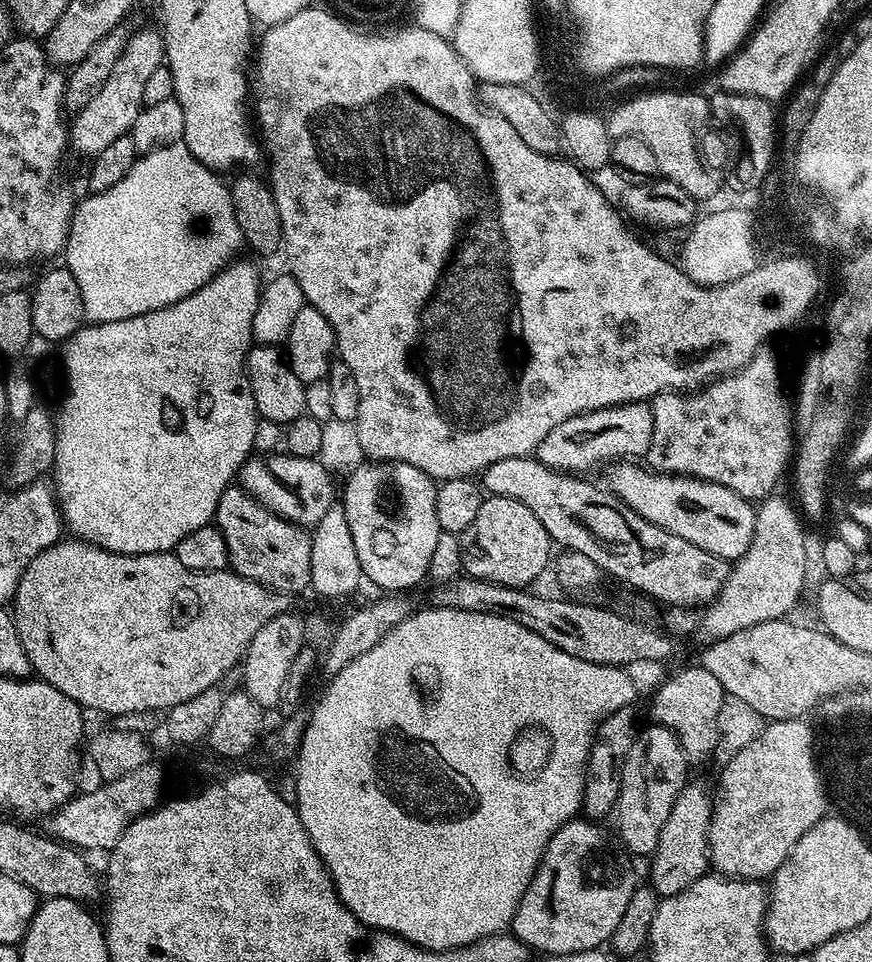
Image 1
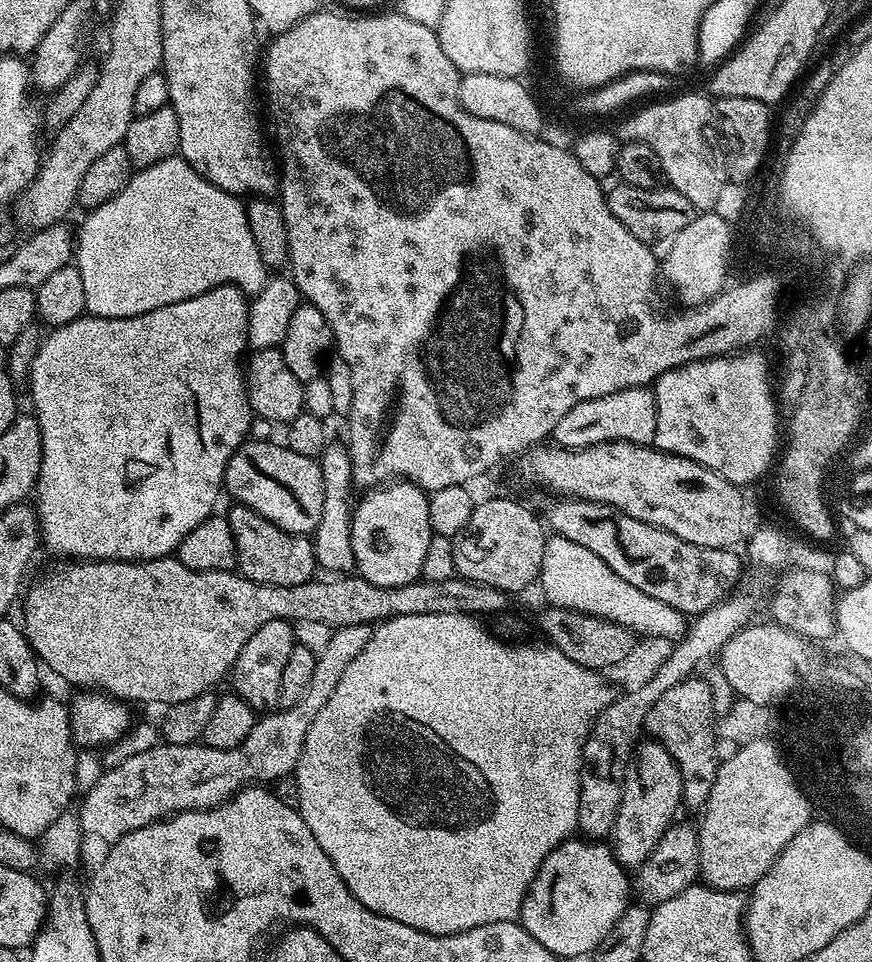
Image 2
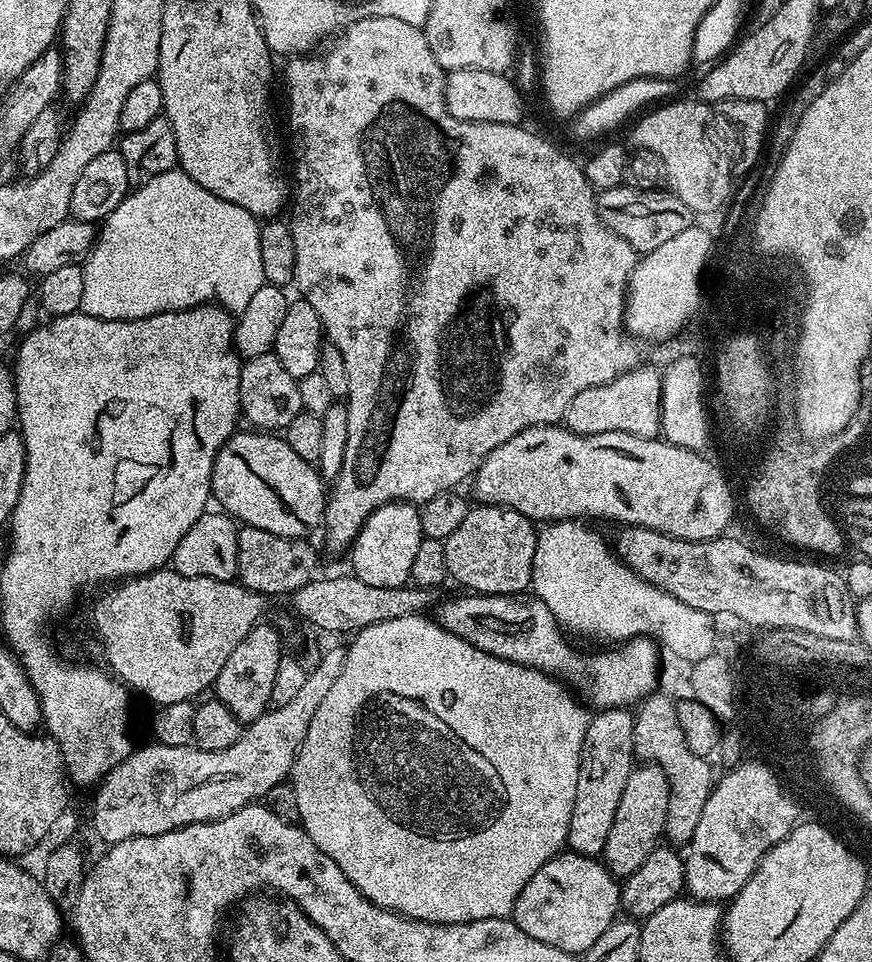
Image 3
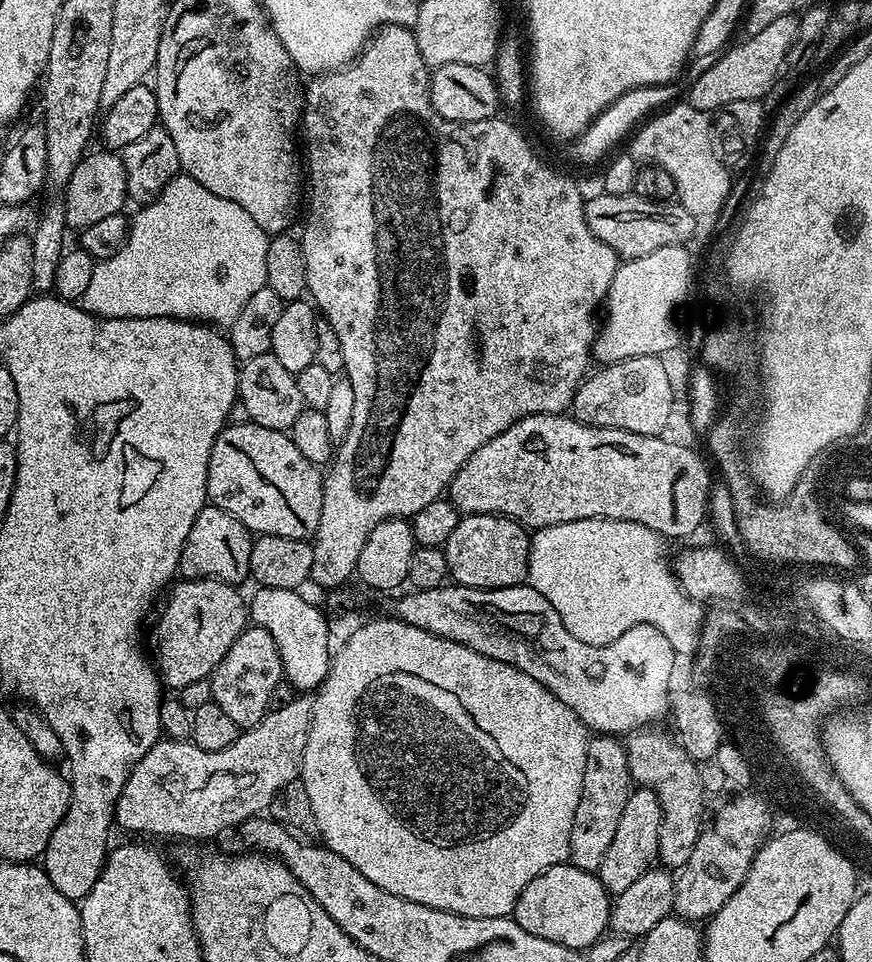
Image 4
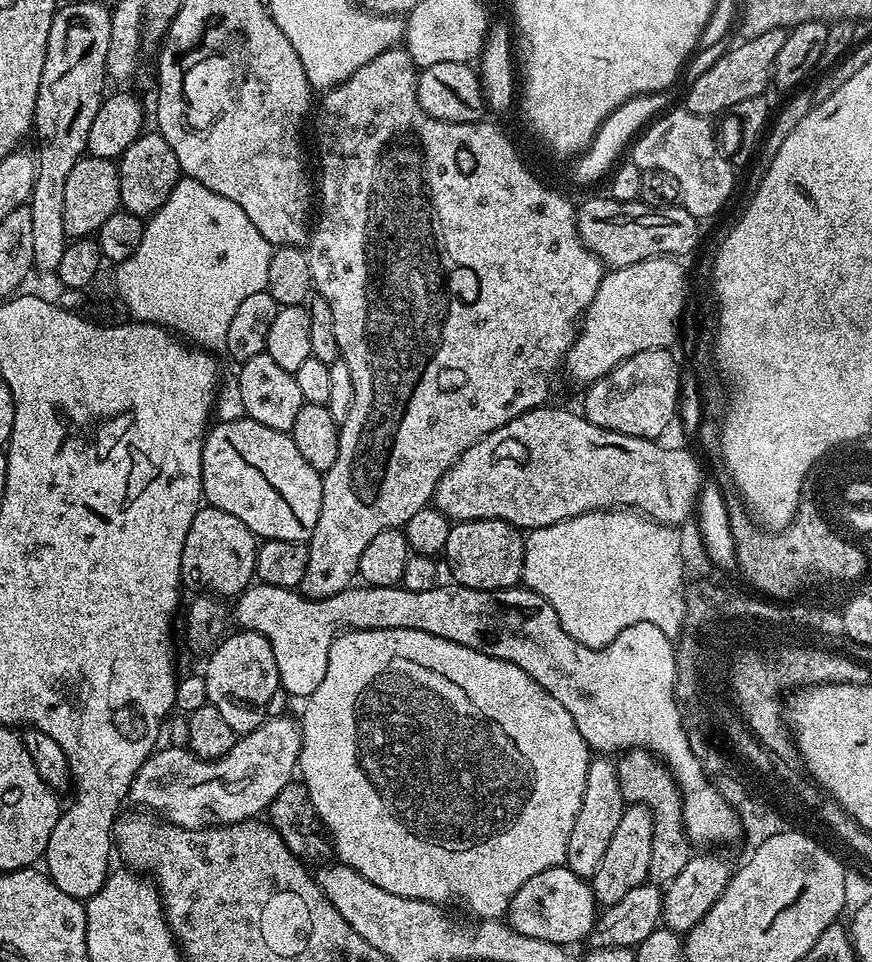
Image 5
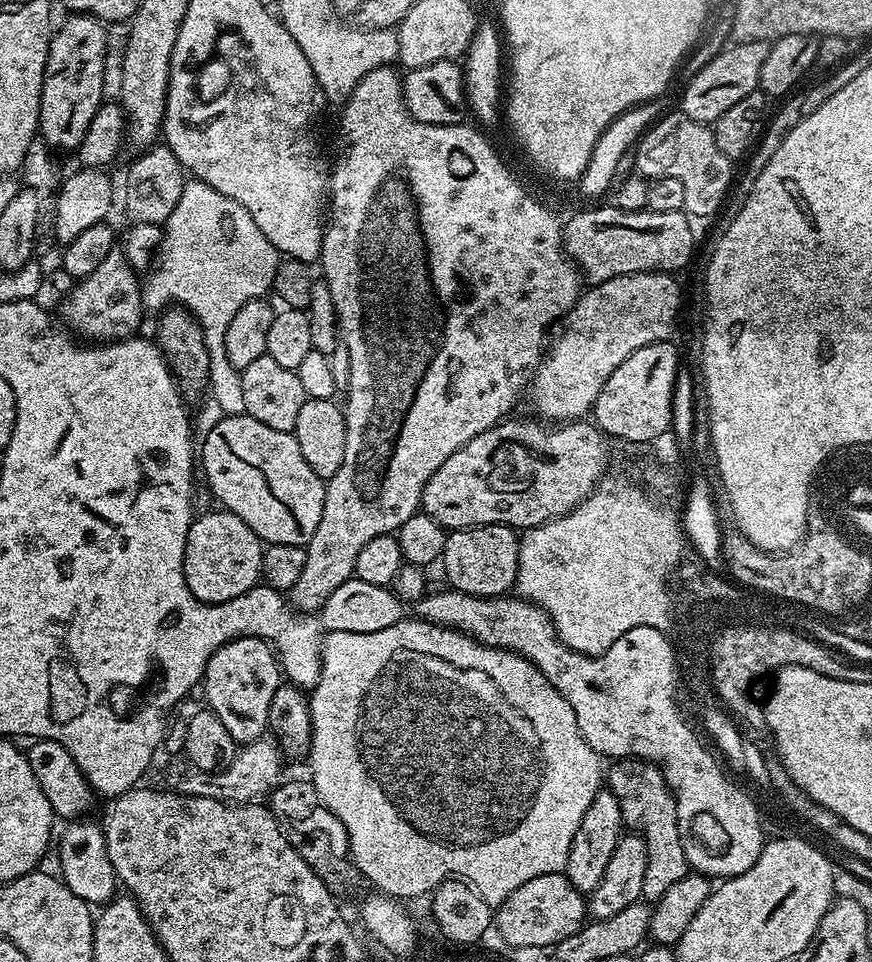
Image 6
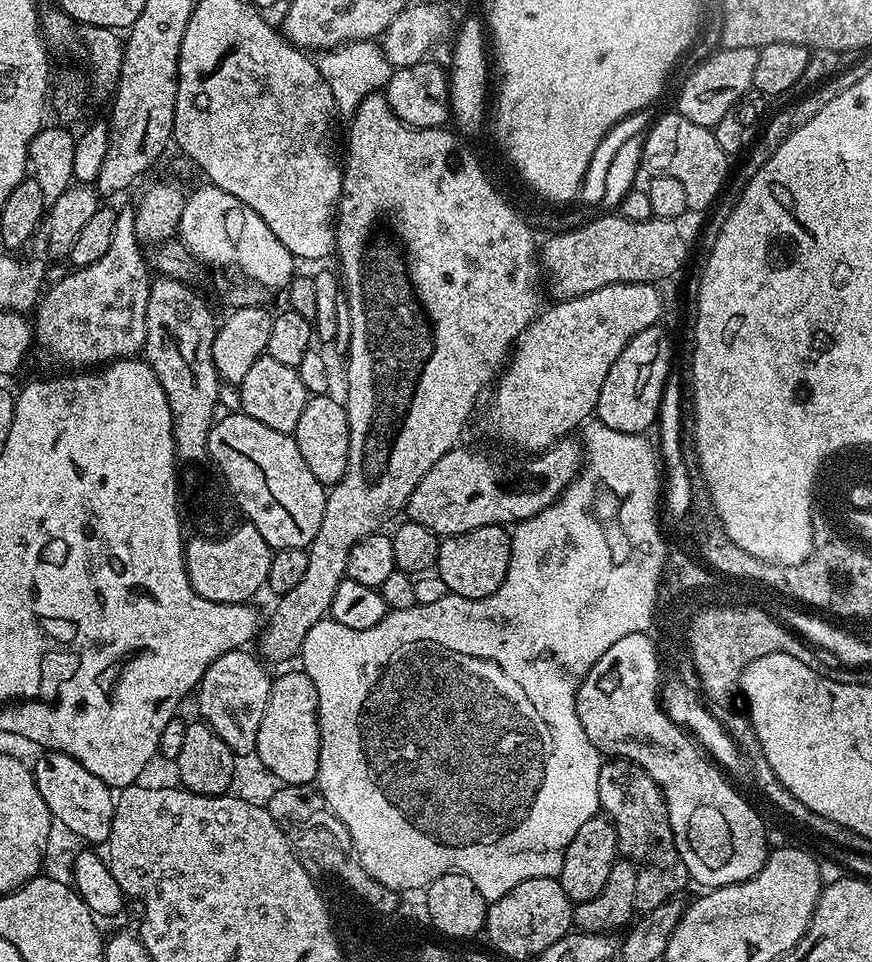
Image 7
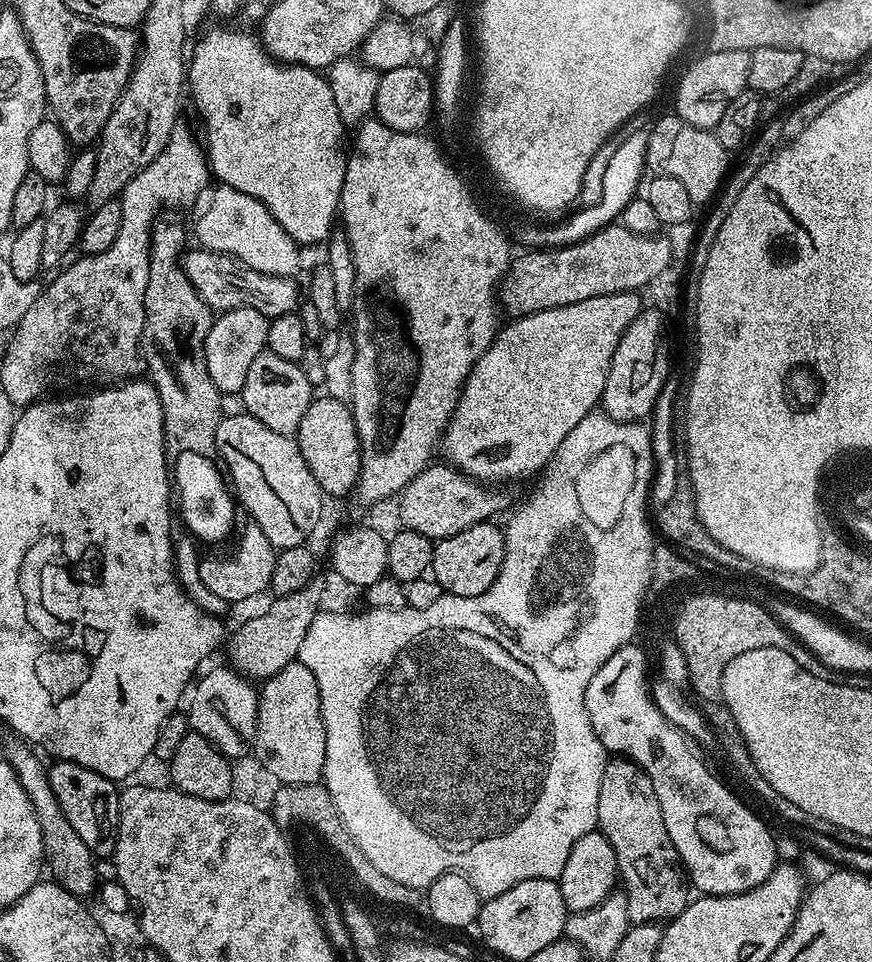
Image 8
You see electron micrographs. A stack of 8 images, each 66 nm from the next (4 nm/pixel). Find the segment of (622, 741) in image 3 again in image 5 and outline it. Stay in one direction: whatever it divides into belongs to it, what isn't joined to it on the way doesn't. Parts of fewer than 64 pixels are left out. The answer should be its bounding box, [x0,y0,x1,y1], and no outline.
[566,754,625,881]

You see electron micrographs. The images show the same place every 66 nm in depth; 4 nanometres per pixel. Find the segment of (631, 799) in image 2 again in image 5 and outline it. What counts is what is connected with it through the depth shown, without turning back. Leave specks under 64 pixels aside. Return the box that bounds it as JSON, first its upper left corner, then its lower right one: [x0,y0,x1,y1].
[590,803,654,909]

